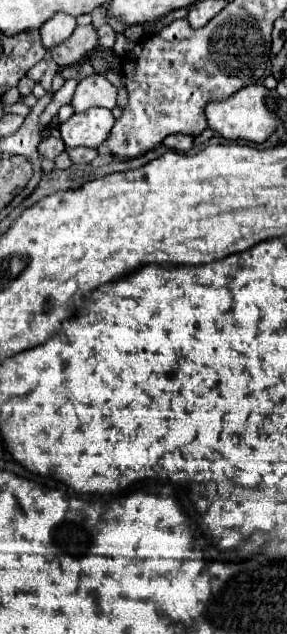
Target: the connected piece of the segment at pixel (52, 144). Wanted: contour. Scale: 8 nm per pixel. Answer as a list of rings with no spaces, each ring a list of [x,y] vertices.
[[[46,137],[40,145],[38,145],[38,153],[46,159],[54,159],[56,155],[60,155],[64,151],[64,141],[60,137]]]

